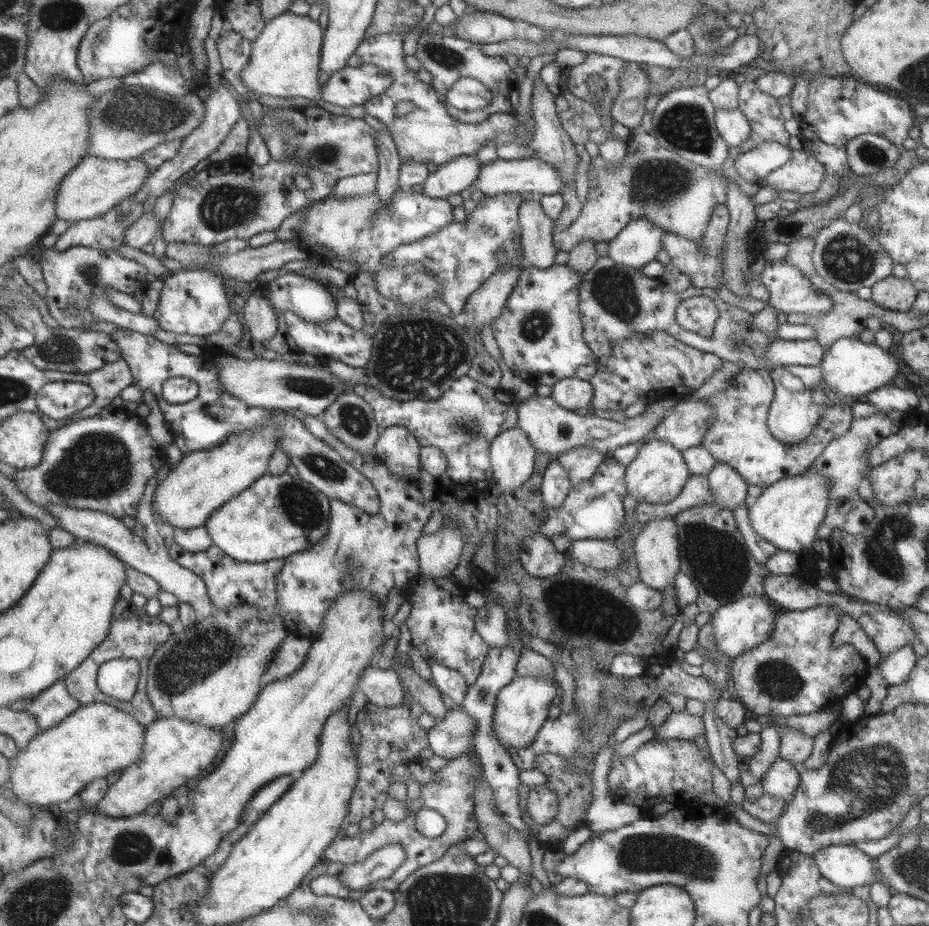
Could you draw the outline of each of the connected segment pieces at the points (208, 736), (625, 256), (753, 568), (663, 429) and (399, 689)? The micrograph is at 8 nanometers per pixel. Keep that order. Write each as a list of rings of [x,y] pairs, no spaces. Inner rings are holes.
[[[176,716],[158,717],[144,729],[142,759],[126,767],[120,778],[109,786],[106,795],[95,805],[95,814],[121,818],[145,813],[150,804],[162,802],[170,792],[210,768],[228,734],[229,729],[210,728]]]
[[[636,218],[609,241],[608,256],[624,266],[644,268],[664,248],[662,235],[666,230],[646,218]]]
[[[714,502],[712,505],[687,508],[673,519],[678,525],[680,539],[680,571],[689,576],[698,590],[695,603],[700,612],[714,616],[720,606],[742,597],[767,598],[765,580],[771,575],[770,571],[752,556],[744,544],[744,537],[736,525],[732,509]]]
[[[680,399],[655,428],[654,438],[671,443],[683,452],[703,443],[714,417],[714,410],[703,399]]]
[[[375,663],[368,665],[360,675],[358,691],[364,693],[368,702],[380,707],[395,707],[404,702],[404,687],[396,670],[380,669]]]

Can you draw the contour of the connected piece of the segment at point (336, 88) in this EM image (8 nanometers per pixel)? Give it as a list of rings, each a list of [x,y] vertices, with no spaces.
[[[376,64],[346,65],[329,76],[321,89],[321,97],[332,105],[348,109],[380,96],[390,88],[392,81],[392,74],[380,70]]]

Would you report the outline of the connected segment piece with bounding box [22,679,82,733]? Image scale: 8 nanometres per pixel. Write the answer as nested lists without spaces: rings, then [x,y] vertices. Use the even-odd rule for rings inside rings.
[[[60,679],[44,692],[32,698],[29,706],[22,711],[30,713],[38,721],[38,733],[52,728],[64,720],[69,714],[78,710],[81,702],[76,700],[66,688],[66,683]]]

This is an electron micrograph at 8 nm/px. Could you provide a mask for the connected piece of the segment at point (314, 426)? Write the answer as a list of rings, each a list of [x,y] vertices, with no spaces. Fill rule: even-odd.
[[[307,415],[303,424],[315,438],[328,444],[336,450],[336,453],[340,453],[346,462],[350,462],[356,470],[364,474],[375,486],[381,499],[380,513],[377,516],[366,514],[362,509],[338,499],[330,500],[331,515],[327,533],[309,549],[287,557],[282,570],[276,574],[275,586],[278,600],[272,611],[284,618],[286,628],[291,633],[296,634],[298,638],[312,640],[320,636],[320,630],[324,628],[324,612],[332,608],[336,596],[350,590],[368,590],[370,594],[376,596],[376,600],[380,600],[380,604],[384,604],[392,589],[404,588],[411,579],[418,576],[417,540],[423,534],[424,526],[432,516],[433,504],[430,500],[426,500],[426,496],[415,481],[408,481],[398,474],[392,474],[386,466],[380,464],[374,454],[360,454],[335,438],[324,424],[321,415]]]

